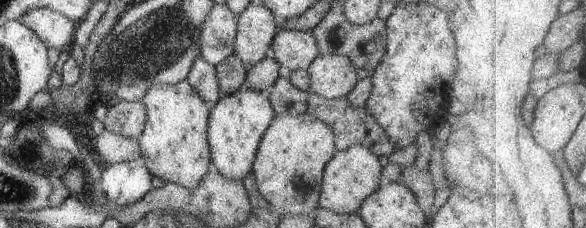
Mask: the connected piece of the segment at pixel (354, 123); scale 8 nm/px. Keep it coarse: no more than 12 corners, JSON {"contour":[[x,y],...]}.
{"contour":[[309,93],[306,112],[334,133],[337,151],[374,156],[395,146],[366,107]]}

